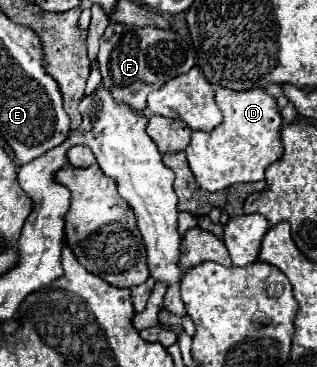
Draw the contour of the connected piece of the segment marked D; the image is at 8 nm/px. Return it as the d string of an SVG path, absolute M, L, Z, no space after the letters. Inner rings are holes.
M219 87L219 91L215 91L215 101L223 111L223 123L211 133L193 131L185 149L197 185L205 191L221 191L233 183L261 181L267 165L277 161L283 153L279 137L281 115L275 99L263 89L233 91Z

